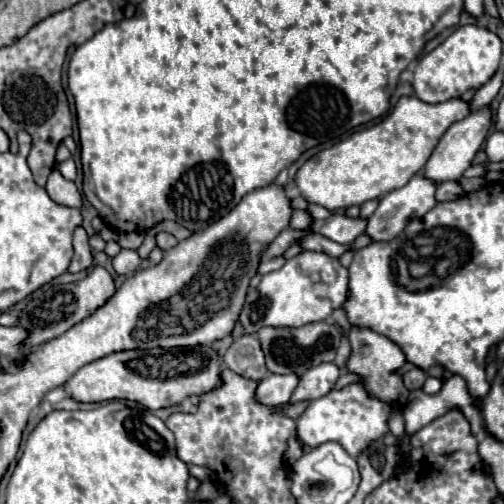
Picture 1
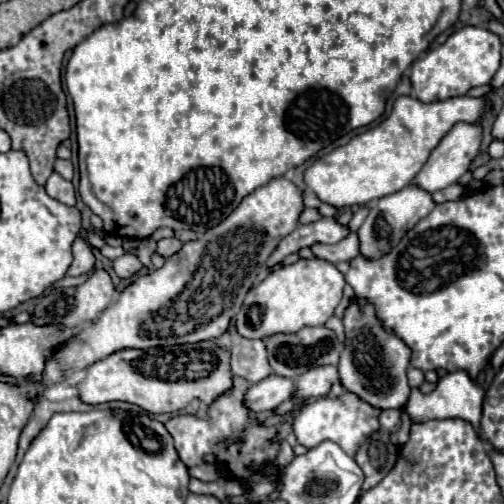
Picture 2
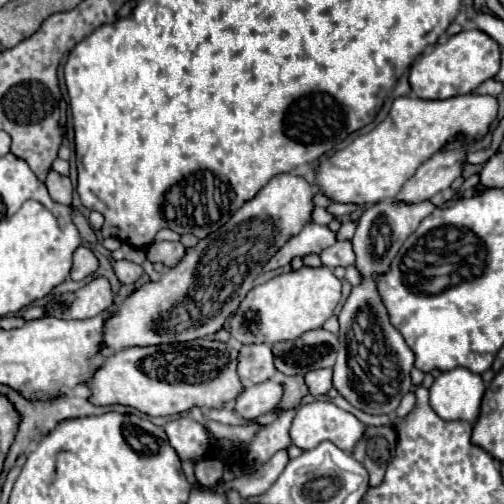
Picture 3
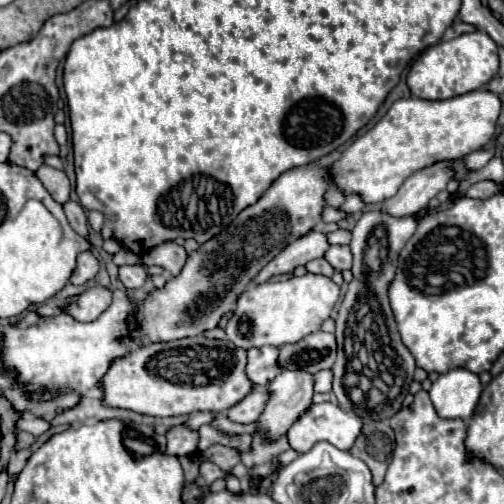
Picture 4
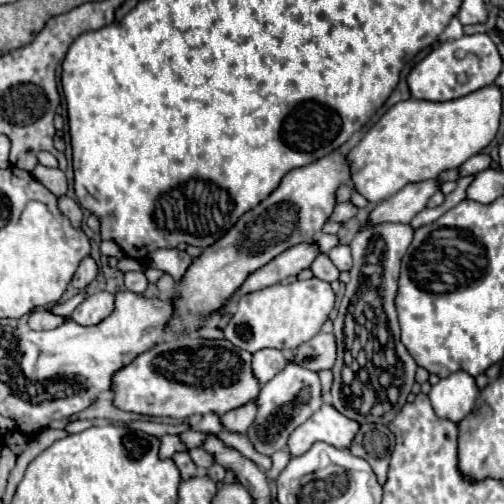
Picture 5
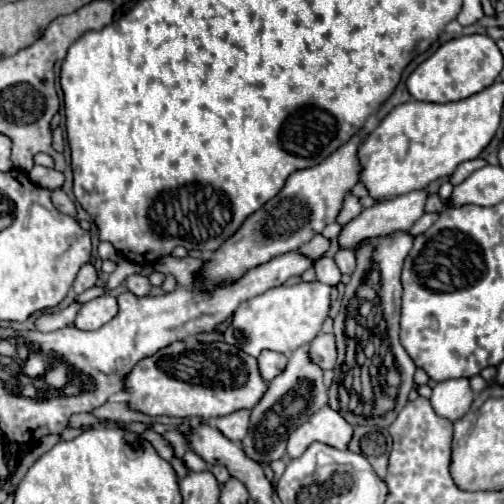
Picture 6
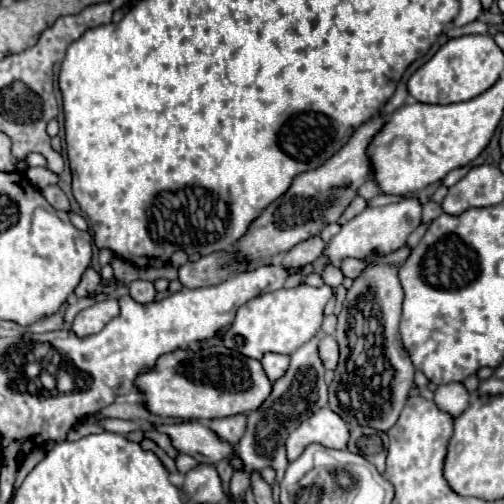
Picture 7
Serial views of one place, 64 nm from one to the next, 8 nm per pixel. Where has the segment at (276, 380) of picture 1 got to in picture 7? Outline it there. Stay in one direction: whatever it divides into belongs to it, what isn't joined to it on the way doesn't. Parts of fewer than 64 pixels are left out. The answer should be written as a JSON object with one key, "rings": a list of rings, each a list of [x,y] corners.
{"rings":[[[246,414],[240,416],[228,416],[228,418],[216,418],[210,422],[210,428],[226,442],[230,442],[232,446],[238,444],[238,440],[244,434],[246,428]]]}

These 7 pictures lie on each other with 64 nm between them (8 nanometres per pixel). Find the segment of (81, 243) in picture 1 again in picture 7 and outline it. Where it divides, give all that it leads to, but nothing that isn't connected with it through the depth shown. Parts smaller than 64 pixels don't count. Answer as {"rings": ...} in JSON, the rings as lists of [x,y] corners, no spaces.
{"rings":[[[86,268],[80,284],[78,284],[76,290],[74,290],[74,294],[76,294],[78,298],[84,298],[84,296],[88,296],[90,292],[94,292],[98,286],[100,286],[100,274],[98,274],[94,268]]]}

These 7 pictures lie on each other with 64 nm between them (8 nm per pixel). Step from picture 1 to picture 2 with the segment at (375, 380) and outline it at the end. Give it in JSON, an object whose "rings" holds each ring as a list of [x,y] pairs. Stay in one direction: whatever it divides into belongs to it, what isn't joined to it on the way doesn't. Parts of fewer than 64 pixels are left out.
{"rings":[[[352,300],[352,304],[348,306],[344,314],[344,328],[346,346],[340,354],[338,364],[344,388],[380,410],[402,408],[410,394],[410,386],[406,380],[406,370],[410,364],[408,346],[398,336],[386,332],[374,314],[374,308],[362,300]]]}

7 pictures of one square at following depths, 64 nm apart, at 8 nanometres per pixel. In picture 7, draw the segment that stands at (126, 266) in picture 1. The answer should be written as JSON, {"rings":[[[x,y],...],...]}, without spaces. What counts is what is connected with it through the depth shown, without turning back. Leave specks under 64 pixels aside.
{"rings":[[[134,280],[134,282],[128,284],[128,290],[130,290],[130,296],[136,302],[142,302],[142,304],[152,302],[154,300],[154,294],[156,294],[154,284],[148,282],[148,280]]]}

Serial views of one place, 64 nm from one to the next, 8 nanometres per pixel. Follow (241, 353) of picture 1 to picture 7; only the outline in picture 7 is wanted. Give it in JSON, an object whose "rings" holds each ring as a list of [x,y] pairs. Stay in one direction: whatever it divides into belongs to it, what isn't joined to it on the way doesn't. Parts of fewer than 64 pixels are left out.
{"rings":[[[266,352],[262,356],[262,368],[266,372],[266,376],[274,382],[278,378],[284,376],[284,372],[288,370],[288,364],[290,364],[290,358],[284,356],[284,354],[274,354],[274,352]]]}

